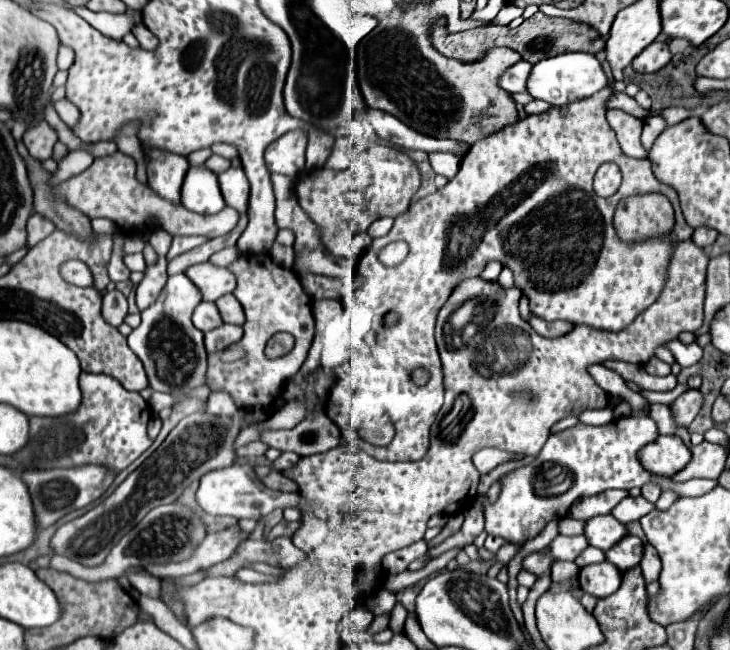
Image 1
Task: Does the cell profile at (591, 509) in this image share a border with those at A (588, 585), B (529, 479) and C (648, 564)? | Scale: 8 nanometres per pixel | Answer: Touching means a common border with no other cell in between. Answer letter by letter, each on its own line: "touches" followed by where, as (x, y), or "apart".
A: apart
B: touches (595, 494)
C: apart

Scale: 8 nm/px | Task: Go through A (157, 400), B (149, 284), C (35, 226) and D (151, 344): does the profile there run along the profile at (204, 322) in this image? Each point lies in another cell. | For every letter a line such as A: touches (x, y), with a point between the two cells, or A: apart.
A: apart
B: apart
C: apart
D: touches (198, 328)

